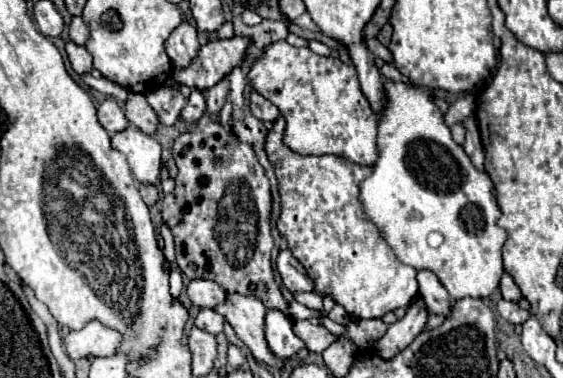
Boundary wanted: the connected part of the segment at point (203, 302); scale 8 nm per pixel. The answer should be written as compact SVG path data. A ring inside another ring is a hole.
M192 280L188 286L188 298L200 308L216 308L226 300L226 292L210 280Z

